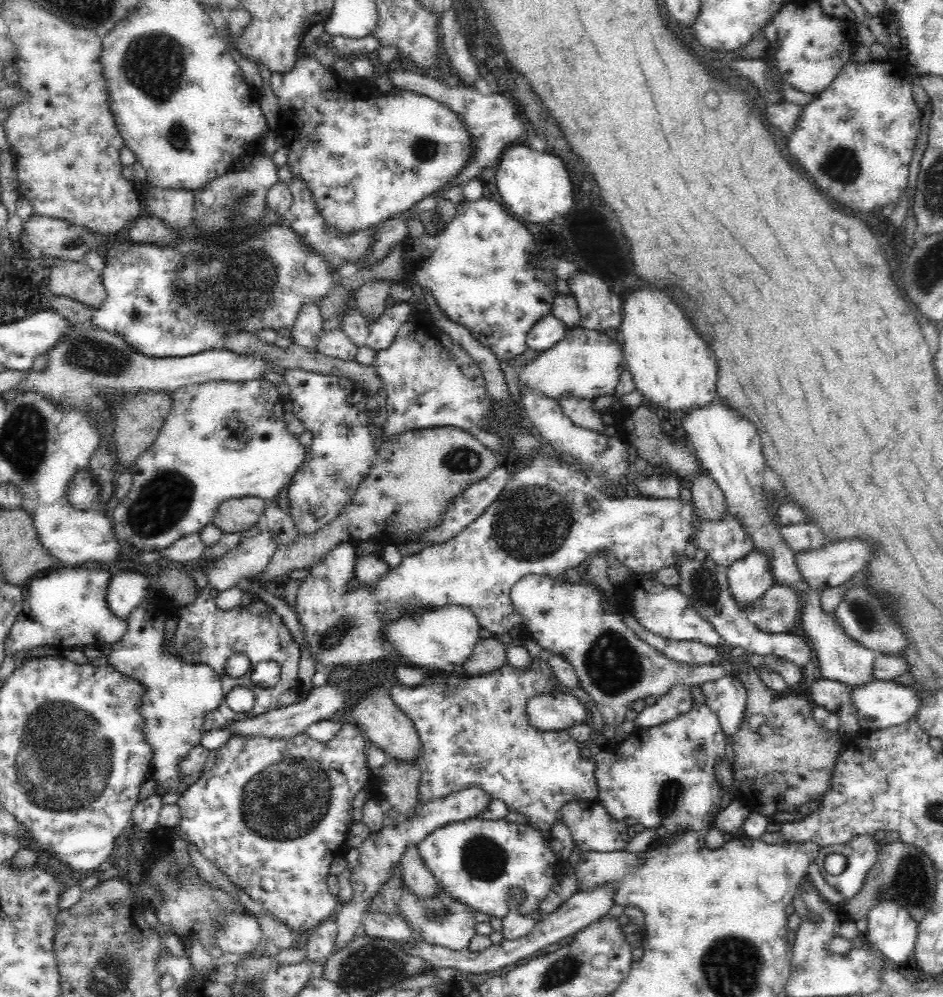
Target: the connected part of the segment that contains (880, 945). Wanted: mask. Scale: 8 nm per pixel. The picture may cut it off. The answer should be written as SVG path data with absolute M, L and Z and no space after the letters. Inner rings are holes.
M880 901L868 912L866 937L879 954L905 964L918 940L918 923L896 901Z

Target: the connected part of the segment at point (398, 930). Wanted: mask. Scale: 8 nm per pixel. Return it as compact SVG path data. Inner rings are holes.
M368 913L361 920L367 937L388 939L395 942L406 942L414 935L402 916L394 917L382 913Z

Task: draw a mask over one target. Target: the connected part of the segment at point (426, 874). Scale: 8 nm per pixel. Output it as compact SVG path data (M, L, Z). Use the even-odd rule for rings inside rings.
M408 846L405 849L401 858L401 876L404 876L406 888L414 892L414 895L420 899L438 896L438 892L441 890L432 872L420 859L417 846Z

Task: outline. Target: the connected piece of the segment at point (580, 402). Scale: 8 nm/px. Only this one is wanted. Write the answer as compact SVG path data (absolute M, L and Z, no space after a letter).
M560 396L555 401L562 407L565 416L570 417L572 423L578 427L599 433L604 432L604 430L611 430L609 426L604 427L603 417L594 412L593 401L574 396Z

